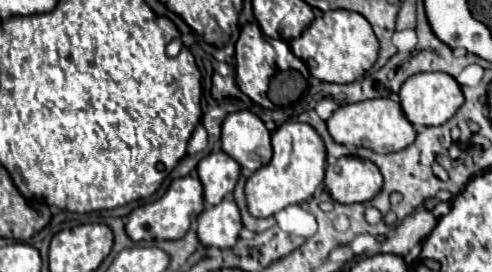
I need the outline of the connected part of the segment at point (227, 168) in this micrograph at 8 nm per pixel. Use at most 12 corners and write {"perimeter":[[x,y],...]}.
{"perimeter":[[225,152],[197,164],[207,204],[233,192],[241,168]]}

